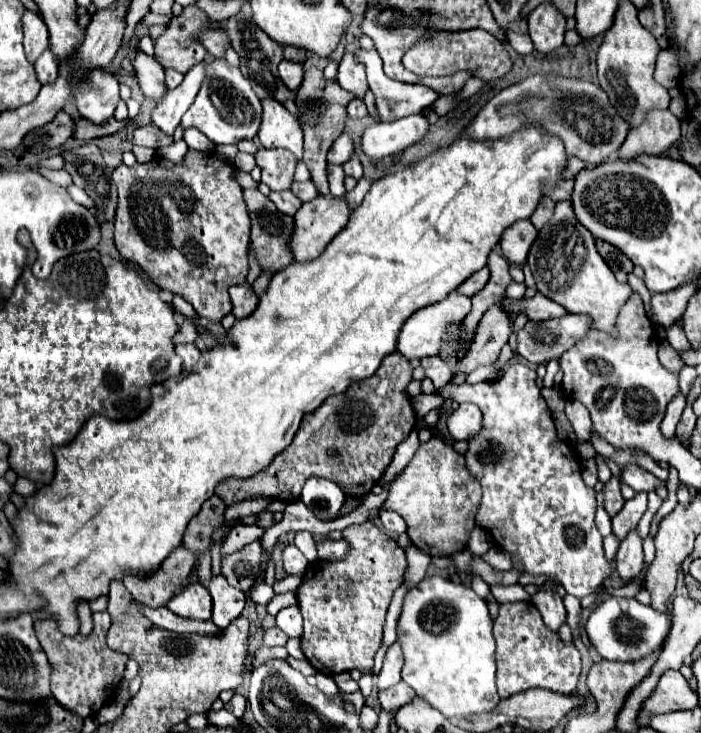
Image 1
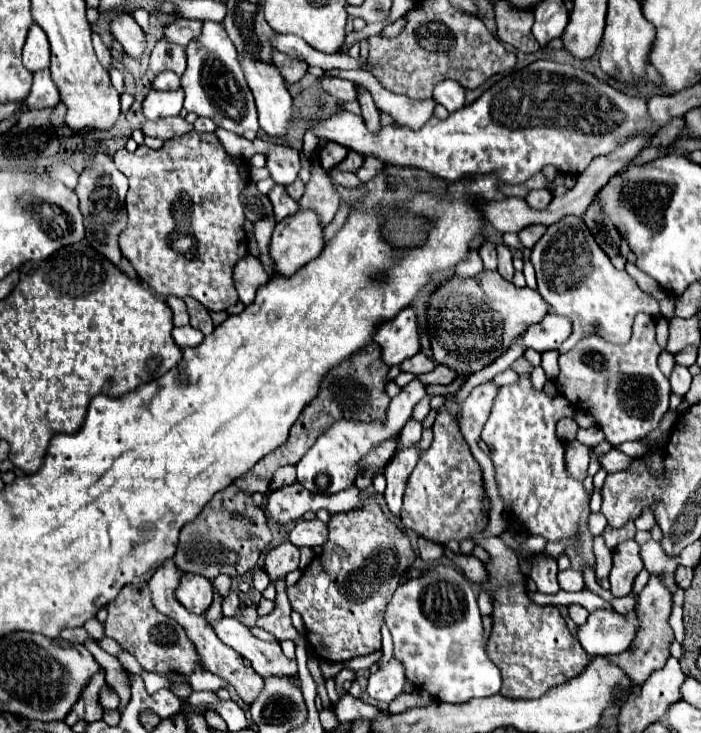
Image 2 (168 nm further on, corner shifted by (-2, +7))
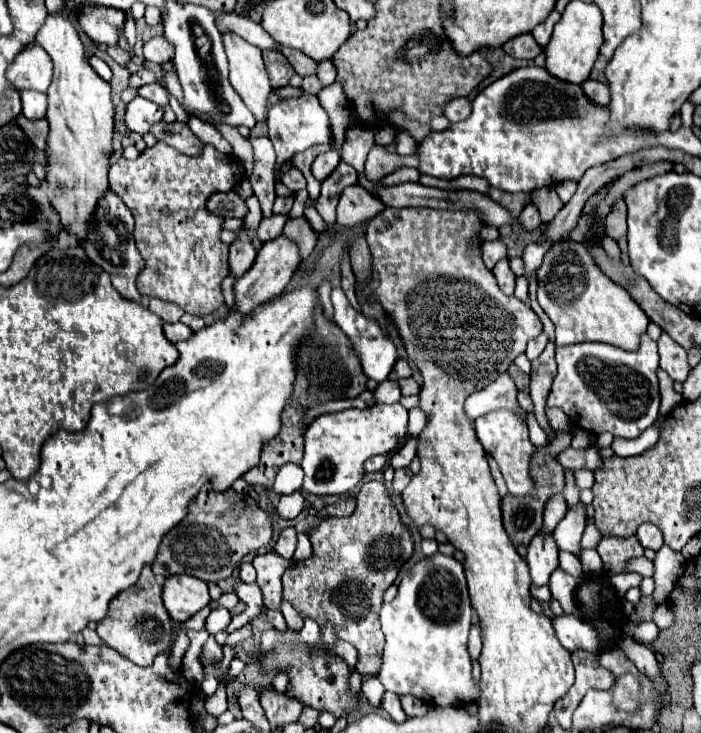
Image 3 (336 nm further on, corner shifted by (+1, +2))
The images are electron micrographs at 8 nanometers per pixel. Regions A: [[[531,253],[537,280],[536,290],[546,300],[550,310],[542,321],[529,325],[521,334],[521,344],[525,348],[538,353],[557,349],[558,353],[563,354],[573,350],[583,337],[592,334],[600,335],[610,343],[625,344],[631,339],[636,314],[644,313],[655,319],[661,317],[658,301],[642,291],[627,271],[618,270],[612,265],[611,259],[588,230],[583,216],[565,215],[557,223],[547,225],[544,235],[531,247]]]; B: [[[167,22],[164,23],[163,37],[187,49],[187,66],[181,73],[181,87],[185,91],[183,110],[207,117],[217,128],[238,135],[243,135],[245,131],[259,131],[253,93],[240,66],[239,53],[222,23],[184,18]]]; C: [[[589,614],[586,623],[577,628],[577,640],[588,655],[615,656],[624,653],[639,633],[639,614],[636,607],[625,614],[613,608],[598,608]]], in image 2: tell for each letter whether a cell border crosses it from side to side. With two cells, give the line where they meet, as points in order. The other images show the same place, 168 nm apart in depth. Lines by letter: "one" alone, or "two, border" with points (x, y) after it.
A: two, border (549, 312), (566, 315), (571, 321), (571, 333), (557, 350)
B: two, border (203, 21), (200, 34), (185, 46)
C: one

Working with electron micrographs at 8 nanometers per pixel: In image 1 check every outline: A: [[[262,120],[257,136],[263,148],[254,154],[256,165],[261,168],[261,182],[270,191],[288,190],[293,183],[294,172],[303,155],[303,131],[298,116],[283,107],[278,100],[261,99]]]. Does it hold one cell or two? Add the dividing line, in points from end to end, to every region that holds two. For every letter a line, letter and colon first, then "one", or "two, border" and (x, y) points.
A: two, border (263, 148), (282, 147), (288, 150), (297, 161)

